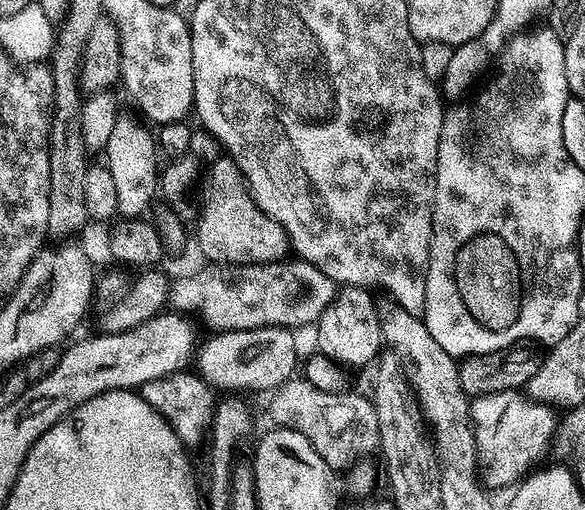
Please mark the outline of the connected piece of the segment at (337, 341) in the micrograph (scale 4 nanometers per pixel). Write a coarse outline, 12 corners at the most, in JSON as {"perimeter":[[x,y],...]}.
{"perimeter":[[365,287],[339,289],[314,328],[317,351],[348,368],[383,345]]}

